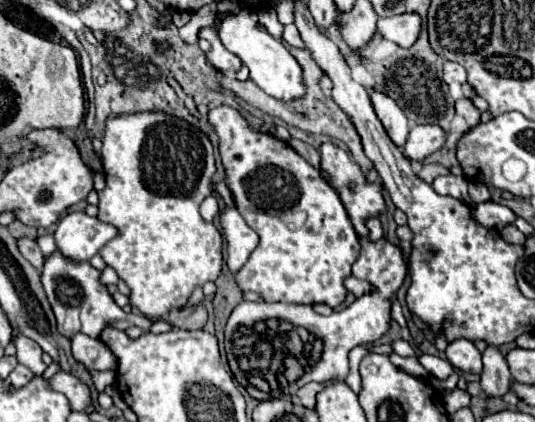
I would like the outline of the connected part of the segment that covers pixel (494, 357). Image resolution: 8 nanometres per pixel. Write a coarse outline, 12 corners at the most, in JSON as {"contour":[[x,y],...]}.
{"contour":[[496,347],[482,353],[480,383],[486,395],[510,389],[508,363]]}

